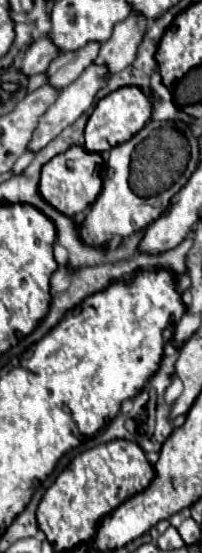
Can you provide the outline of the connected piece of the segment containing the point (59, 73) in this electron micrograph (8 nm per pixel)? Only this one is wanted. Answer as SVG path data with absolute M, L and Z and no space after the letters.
M92 44L92 48L84 48L84 52L68 52L68 56L56 56L46 74L48 84L56 90L62 90L64 86L72 84L96 58L96 52L100 50L100 44Z

